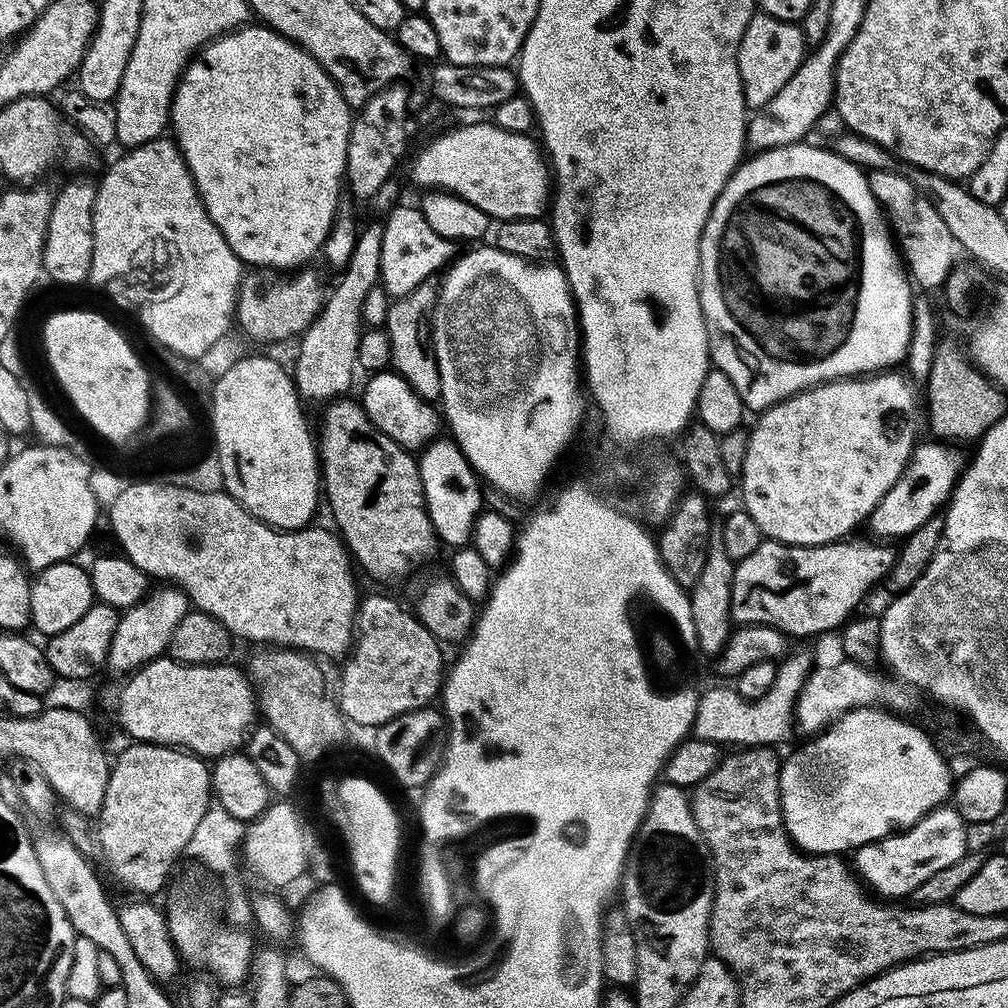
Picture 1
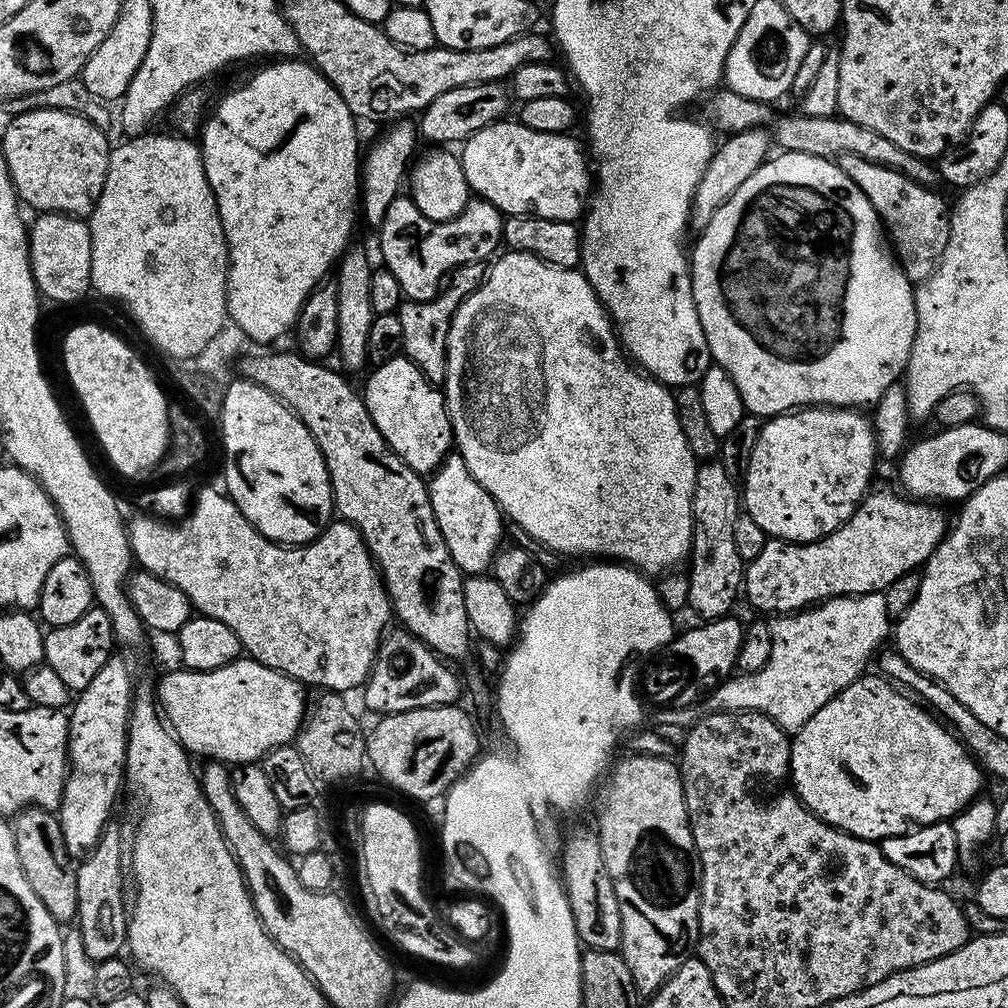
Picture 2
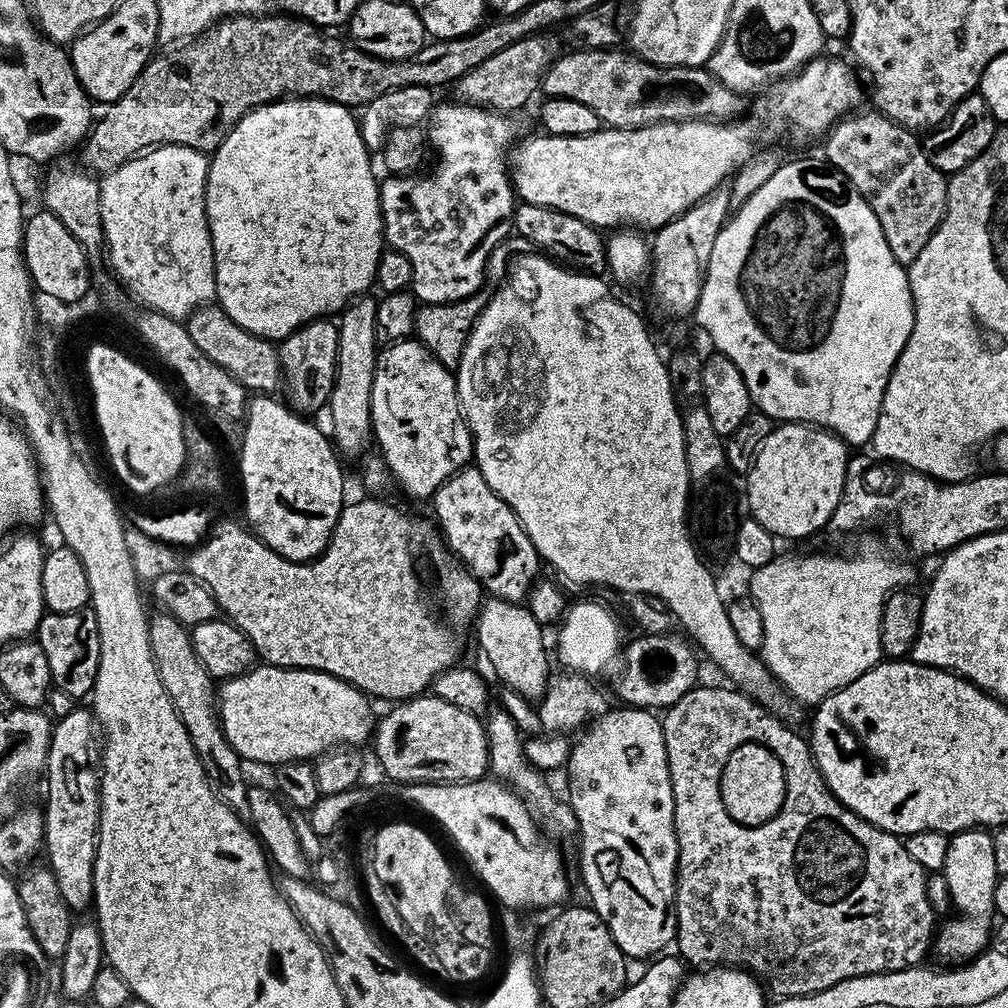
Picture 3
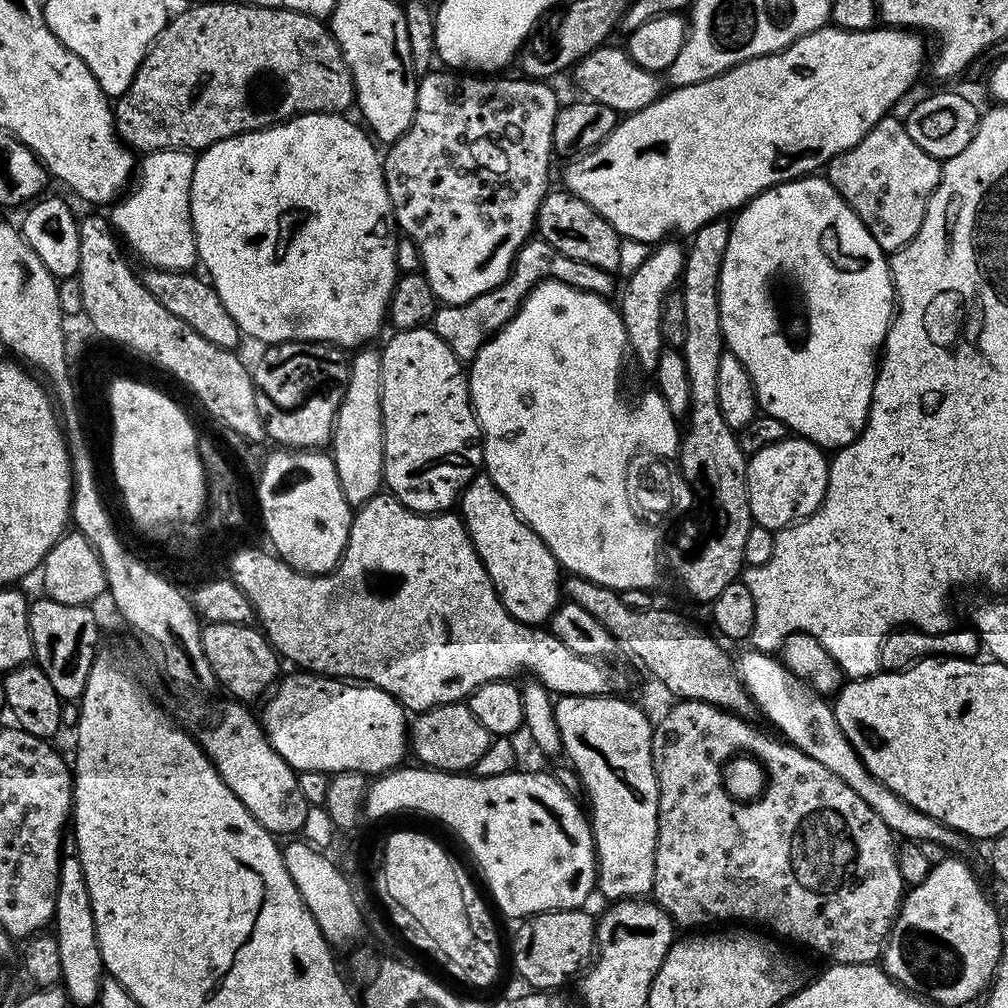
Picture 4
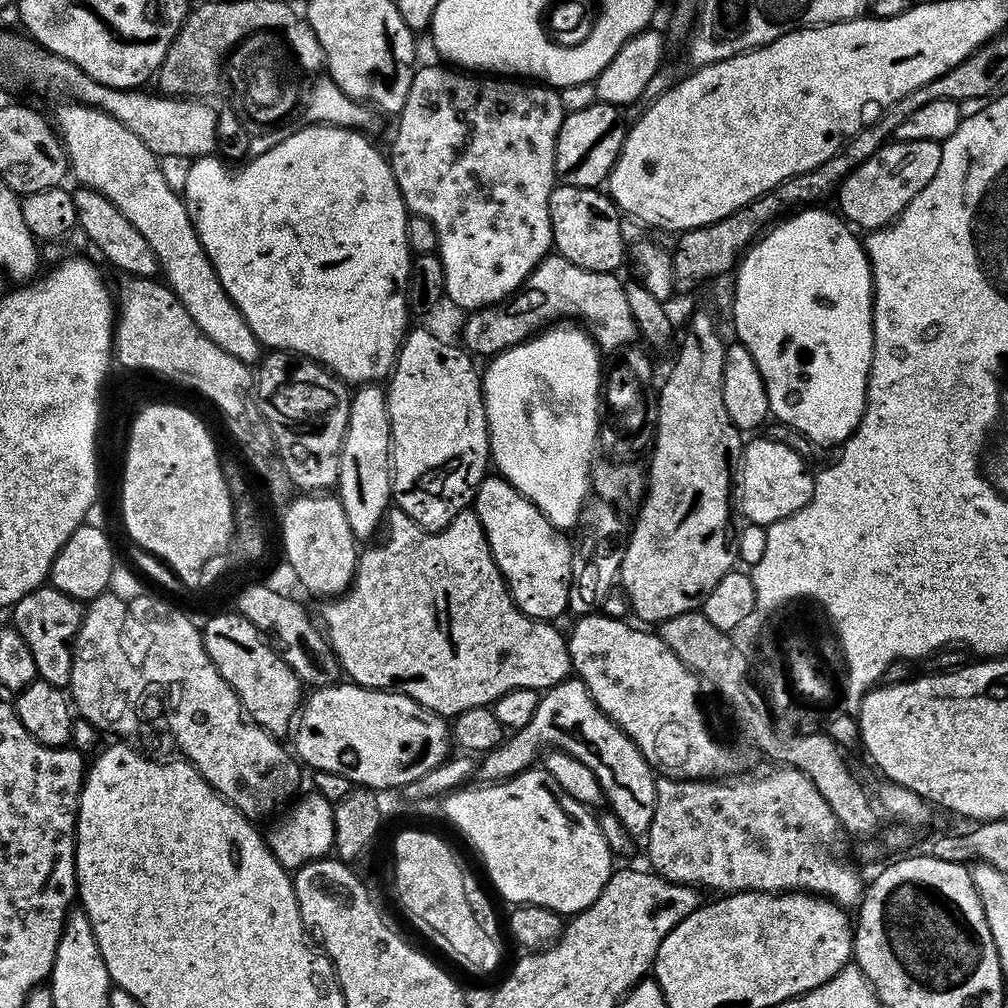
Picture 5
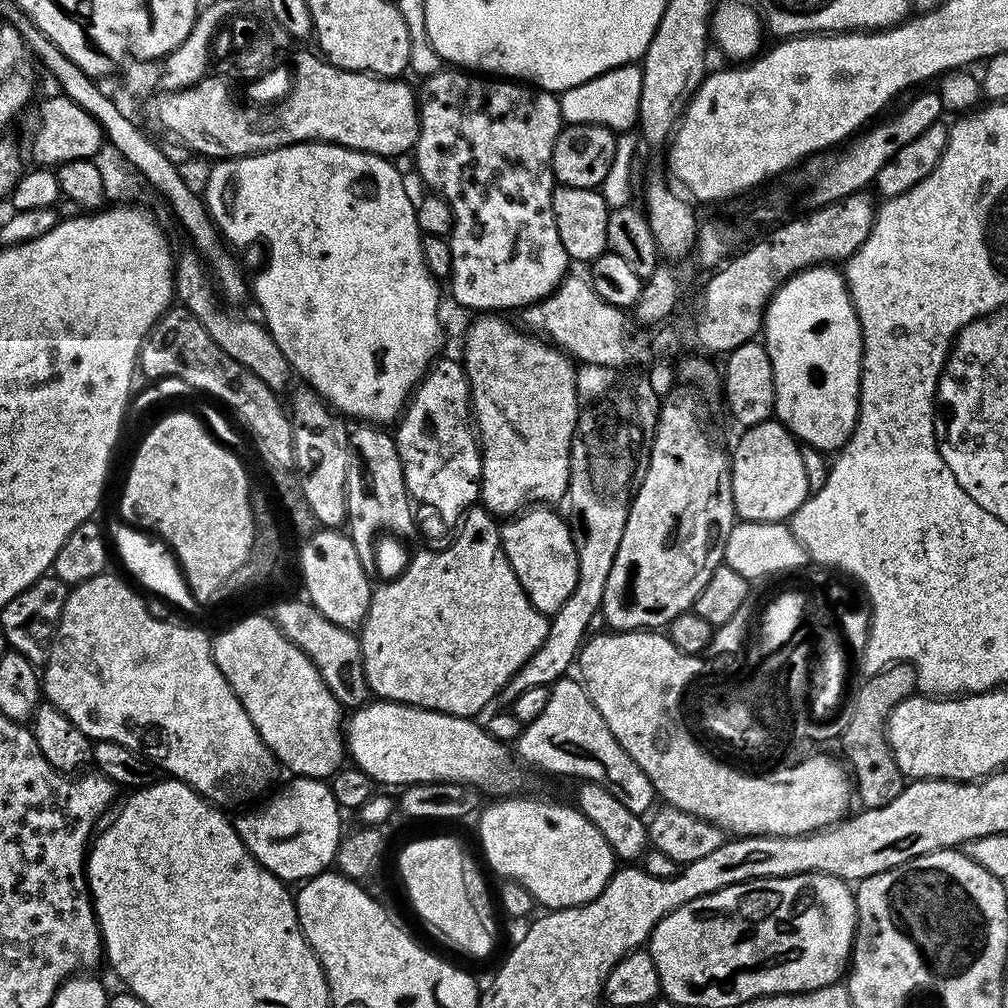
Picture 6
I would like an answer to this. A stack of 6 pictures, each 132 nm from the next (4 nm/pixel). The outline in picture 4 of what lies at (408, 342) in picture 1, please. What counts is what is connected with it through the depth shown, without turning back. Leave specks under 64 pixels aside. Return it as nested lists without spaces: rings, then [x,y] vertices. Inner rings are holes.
[[[530,238],[520,247],[516,260],[512,264],[512,273],[494,290],[486,290],[486,294],[478,294],[478,298],[470,298],[465,304],[445,304],[437,307],[436,315],[430,321],[432,331],[454,350],[454,354],[462,362],[471,362],[485,342],[502,331],[520,309],[520,304],[532,293],[532,289],[541,280],[557,280],[563,284],[574,286],[578,290],[593,292],[608,298],[612,292],[613,273],[604,272],[598,266],[590,266],[590,262],[578,262],[578,258],[566,258],[562,250],[554,250],[550,242],[539,238]]]

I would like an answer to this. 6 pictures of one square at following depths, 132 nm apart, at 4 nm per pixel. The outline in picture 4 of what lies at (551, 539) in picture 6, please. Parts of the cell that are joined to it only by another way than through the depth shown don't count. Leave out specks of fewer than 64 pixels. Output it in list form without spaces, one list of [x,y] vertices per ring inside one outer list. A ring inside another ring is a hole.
[[[478,474],[464,487],[458,514],[464,519],[474,550],[486,566],[486,574],[490,574],[502,606],[518,622],[547,625],[562,603],[562,569],[546,542],[510,506],[487,474]]]

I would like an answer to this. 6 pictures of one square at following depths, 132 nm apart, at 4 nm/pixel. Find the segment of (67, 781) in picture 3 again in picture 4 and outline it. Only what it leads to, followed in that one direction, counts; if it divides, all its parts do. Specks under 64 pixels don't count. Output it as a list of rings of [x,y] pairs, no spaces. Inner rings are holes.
[[[64,854],[60,858],[58,894],[54,902],[52,924],[58,942],[58,954],[62,957],[60,979],[67,999],[71,1003],[73,1000],[76,1004],[95,1005],[100,989],[100,977],[105,975],[104,963],[90,906],[90,890],[86,890],[86,874],[82,874],[82,862],[74,854]]]

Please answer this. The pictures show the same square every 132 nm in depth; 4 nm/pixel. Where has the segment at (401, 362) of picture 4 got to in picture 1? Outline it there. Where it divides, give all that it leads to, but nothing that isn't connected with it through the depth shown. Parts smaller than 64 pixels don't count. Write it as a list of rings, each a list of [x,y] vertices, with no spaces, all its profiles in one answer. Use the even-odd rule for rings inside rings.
[[[385,370],[369,375],[367,377],[368,385],[364,388],[364,397],[362,403],[366,414],[370,418],[370,422],[374,422],[374,426],[378,426],[378,430],[382,430],[382,434],[386,434],[394,442],[398,442],[403,448],[409,450],[423,449],[425,444],[431,440],[437,439],[439,428],[442,428],[442,416],[439,411],[436,412],[429,401],[423,400],[408,383],[398,375],[395,370]]]

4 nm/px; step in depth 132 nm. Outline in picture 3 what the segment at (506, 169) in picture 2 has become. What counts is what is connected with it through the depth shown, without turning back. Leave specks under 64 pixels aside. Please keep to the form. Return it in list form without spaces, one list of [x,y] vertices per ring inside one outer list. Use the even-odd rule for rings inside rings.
[[[663,120],[661,124],[641,128],[604,126],[600,131],[585,136],[539,134],[529,140],[521,139],[510,156],[512,187],[525,204],[574,214],[574,218],[582,218],[582,222],[601,230],[616,230],[621,226],[655,230],[675,216],[681,216],[690,206],[706,198],[715,188],[721,187],[757,151],[759,130],[752,124],[740,123]]]

